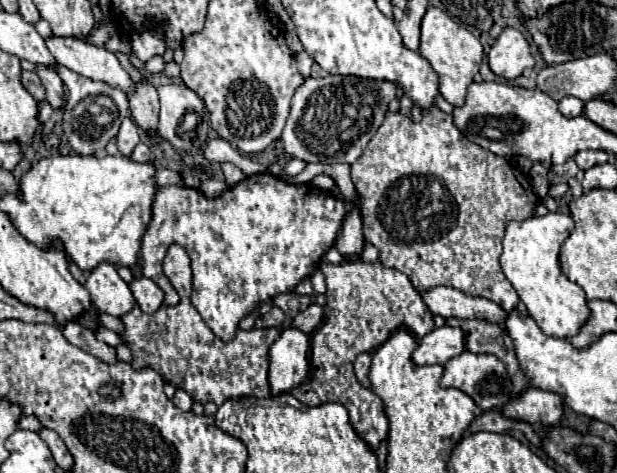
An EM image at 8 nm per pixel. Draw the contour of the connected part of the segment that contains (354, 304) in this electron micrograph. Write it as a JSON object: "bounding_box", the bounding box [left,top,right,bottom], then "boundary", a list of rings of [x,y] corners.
{"bounding_box":[292,260,434,452],"boundary":[[[346,260],[346,264],[320,264],[320,272],[328,286],[324,322],[312,334],[312,366],[308,382],[292,390],[292,396],[306,406],[340,402],[348,410],[356,434],[376,452],[378,444],[386,440],[388,422],[380,398],[356,380],[352,362],[358,354],[380,348],[398,330],[408,330],[422,338],[434,328],[434,320],[412,282],[402,272],[382,266],[382,262]]]}

